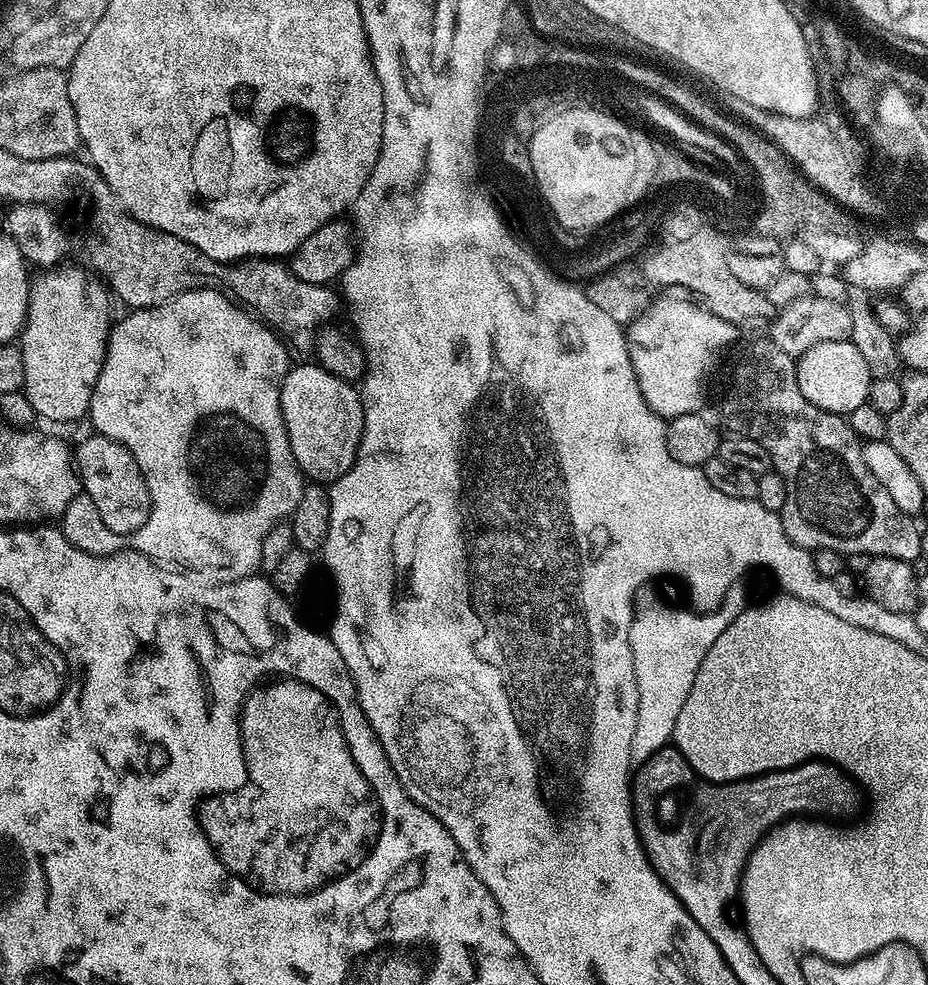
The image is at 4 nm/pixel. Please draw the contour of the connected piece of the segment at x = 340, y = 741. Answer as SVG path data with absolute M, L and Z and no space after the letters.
M271 669L261 673L261 677L253 681L253 685L243 688L242 701L238 708L240 711L234 716L230 727L230 744L234 750L236 747L234 759L242 766L242 779L227 788L210 788L196 795L196 799L192 800L192 819L197 823L195 830L214 844L218 858L220 854L224 856L222 864L226 864L230 868L230 874L236 880L242 880L242 884L256 880L264 886L264 894L272 894L278 898L302 898L303 901L313 899L321 892L329 892L335 883L343 881L346 873L358 872L375 855L376 847L386 837L388 820L384 804L380 804L380 792L376 792L376 784L372 784L372 780L364 776L364 768L360 768L356 755L352 753L352 744L348 744L348 732L344 732L344 716L340 716L340 704L336 704L336 700L328 696L325 688L312 684L312 680L294 679L284 671Z

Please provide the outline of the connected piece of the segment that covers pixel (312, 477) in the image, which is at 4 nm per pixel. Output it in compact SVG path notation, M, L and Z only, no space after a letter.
M315 362L289 367L288 375L280 388L280 409L286 426L286 434L290 438L290 450L294 450L294 458L300 471L309 481L320 486L331 485L333 480L342 478L352 468L356 461L356 451L360 445L364 431L364 406L362 396L356 392L349 381L330 374L325 368Z

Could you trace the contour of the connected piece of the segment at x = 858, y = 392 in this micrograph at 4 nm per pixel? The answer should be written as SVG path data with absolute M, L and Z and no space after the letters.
M850 339L842 342L818 342L818 346L810 346L796 360L796 377L798 390L806 394L806 398L814 406L827 412L847 414L868 403L872 376L867 369L866 361L858 352L858 348Z

